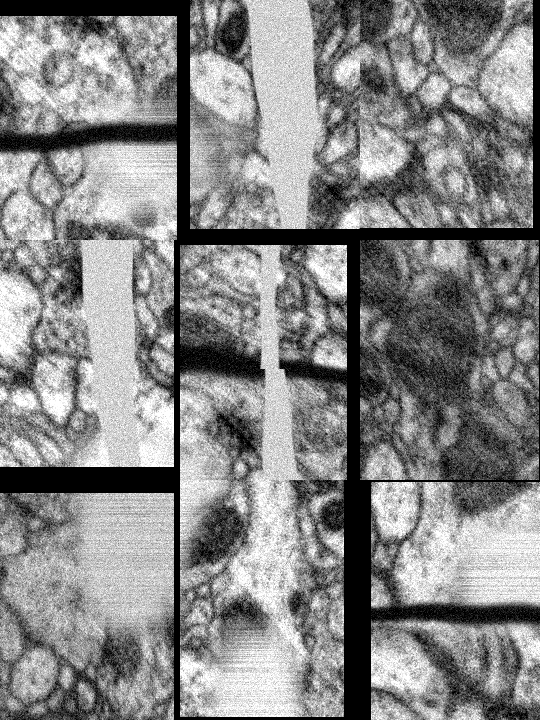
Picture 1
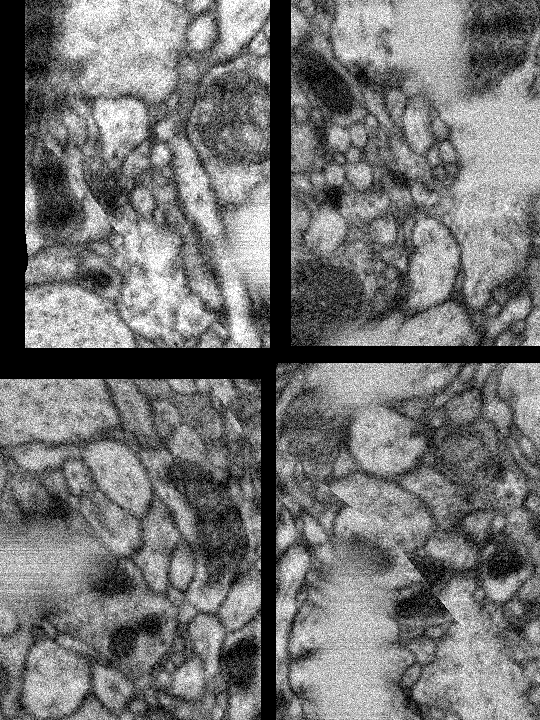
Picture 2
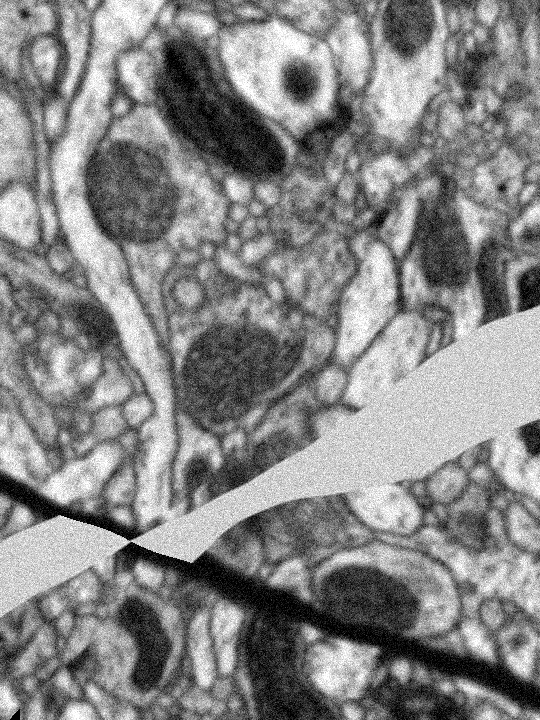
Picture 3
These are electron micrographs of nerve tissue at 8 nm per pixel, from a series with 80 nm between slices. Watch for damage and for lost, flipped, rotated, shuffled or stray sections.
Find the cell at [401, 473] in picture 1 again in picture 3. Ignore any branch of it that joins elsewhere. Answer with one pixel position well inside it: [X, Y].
[370, 301]

